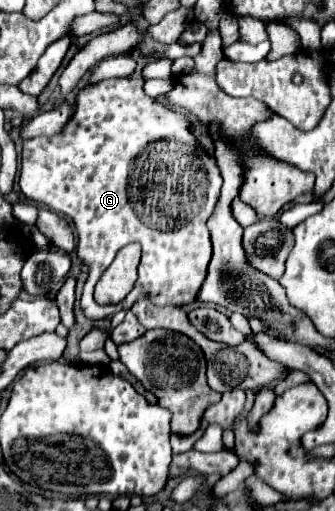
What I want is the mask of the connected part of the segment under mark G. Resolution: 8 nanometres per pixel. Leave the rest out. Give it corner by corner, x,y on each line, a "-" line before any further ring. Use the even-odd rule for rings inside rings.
130,76
130,78
108,78
108,80
102,80
102,82
94,84
94,86
82,88
78,92
78,96
76,96
78,110
76,110
74,118
66,124
66,128
60,134
52,136
52,138
38,136
38,138
26,140
24,142
24,150
22,150
22,166
20,166
20,178
18,178
22,194
28,200
36,200
36,202
46,204
52,212
68,216
74,222
76,238
78,238
76,240
76,256
78,256
78,260
84,266
88,266
88,280
86,280
86,286
84,286
84,292
82,292
82,300
80,300
80,306
82,306
86,318
106,318
106,316
112,316
112,314
118,312
120,304
100,306
100,304
94,302
92,292
94,292
96,282
100,280
104,270
112,264
116,252
124,244
138,242
142,246
142,260
140,260
140,266
138,266
138,280
136,280
132,296
128,296
128,310
132,308
132,304
138,302
138,296
148,296
152,300
152,304
156,304
156,306
164,306
164,304
180,304
180,306
184,306
184,304
194,302
194,298
196,298
196,294
198,294
198,290
200,290
200,286
202,286
202,282
206,278
206,268
208,268
208,262
210,262
210,256
212,256
212,244
210,244
210,234
208,234
208,228
206,228
206,220
212,216
216,200
220,198
220,186
222,186
220,168
218,168
214,156
210,156
204,148
198,146
198,140
190,132
190,126
192,126
190,118
184,116
184,114
178,114
178,112
174,112
170,108
166,108
160,102
156,102
154,98
150,98
144,92
142,86
144,86
144,78

